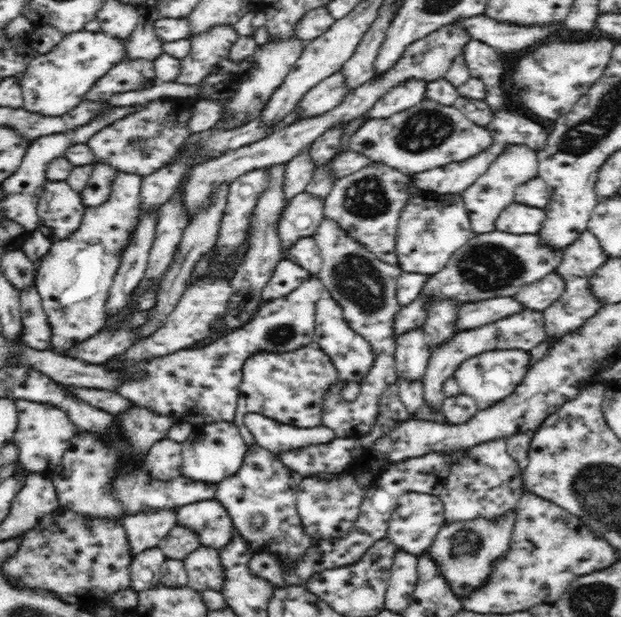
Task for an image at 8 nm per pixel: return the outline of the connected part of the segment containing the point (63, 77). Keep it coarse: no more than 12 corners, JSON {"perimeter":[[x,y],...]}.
{"perimeter":[[65,34],[19,76],[22,108],[71,111],[123,61],[124,40]]}

